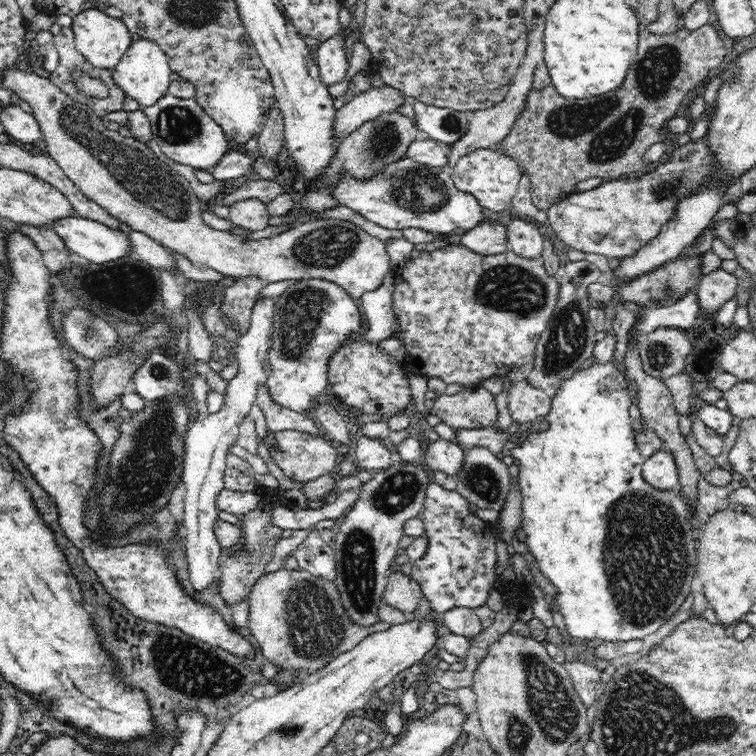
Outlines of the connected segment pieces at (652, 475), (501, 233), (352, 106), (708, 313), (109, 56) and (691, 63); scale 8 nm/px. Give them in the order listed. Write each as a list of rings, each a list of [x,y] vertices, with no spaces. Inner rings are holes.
[[[658,452],[643,462],[643,476],[656,489],[676,489],[679,486],[678,467],[670,452]]]
[[[488,220],[462,234],[460,242],[472,252],[484,256],[500,254],[510,250],[506,227],[500,222],[493,222],[492,224]]]
[[[388,85],[372,87],[358,93],[346,100],[335,112],[332,123],[333,137],[340,141],[364,122],[380,116],[383,112],[394,112],[408,101],[411,99]]]
[[[723,269],[714,270],[698,280],[698,303],[702,307],[702,314],[710,320],[711,316],[736,294],[737,279],[734,273]]]
[[[83,9],[80,14],[72,17],[72,29],[75,37],[75,48],[92,66],[113,69],[122,59],[123,54],[134,42],[127,24],[118,18],[110,17],[104,13],[104,9]]]
[[[640,19],[637,54],[620,87],[587,99],[564,98],[552,84],[542,90],[533,88],[528,92],[526,106],[516,118],[512,130],[495,146],[496,150],[511,156],[526,171],[531,182],[531,199],[536,207],[548,210],[559,200],[576,192],[576,184],[590,178],[610,181],[646,168],[642,156],[652,144],[665,142],[667,122],[676,117],[676,110],[681,108],[682,102],[688,103],[692,90],[704,82],[708,72],[725,65],[728,48],[713,25],[701,26],[694,32],[683,29],[662,36],[651,34],[646,30],[646,25]]]

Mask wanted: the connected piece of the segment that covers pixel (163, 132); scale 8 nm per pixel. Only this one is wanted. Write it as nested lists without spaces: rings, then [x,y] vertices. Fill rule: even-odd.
[[[164,94],[154,106],[141,109],[149,118],[153,139],[159,144],[162,152],[180,164],[187,164],[197,170],[210,171],[210,168],[214,168],[216,162],[220,162],[222,156],[230,150],[222,127],[208,116],[195,99]]]

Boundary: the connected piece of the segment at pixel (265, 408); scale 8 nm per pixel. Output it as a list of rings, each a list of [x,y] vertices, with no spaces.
[[[266,385],[258,388],[256,405],[262,409],[264,417],[266,417],[267,428],[271,431],[297,430],[298,432],[306,432],[315,437],[320,435],[318,426],[312,420],[308,420],[303,414],[293,412],[284,406],[279,406],[272,400]]]

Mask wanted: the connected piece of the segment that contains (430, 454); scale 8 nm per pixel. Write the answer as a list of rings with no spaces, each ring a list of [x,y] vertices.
[[[439,439],[429,444],[425,464],[433,472],[438,470],[456,477],[460,473],[465,456],[466,452],[457,443]]]

